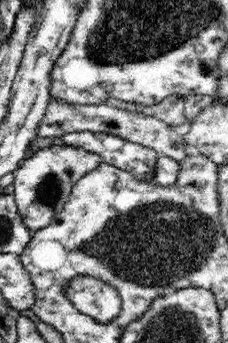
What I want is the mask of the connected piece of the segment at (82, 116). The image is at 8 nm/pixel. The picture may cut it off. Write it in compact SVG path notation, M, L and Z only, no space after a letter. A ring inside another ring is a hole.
M52 97L47 104L46 112L38 124L37 136L50 138L64 136L70 133L81 133L84 131L99 132L122 137L124 140L134 141L136 144L145 145L145 148L152 148L160 156L174 158L182 163L190 151L185 140L172 130L158 117L151 117L142 112L130 112L122 108L114 108L108 103L105 104L73 104L70 101L62 101L58 97Z

